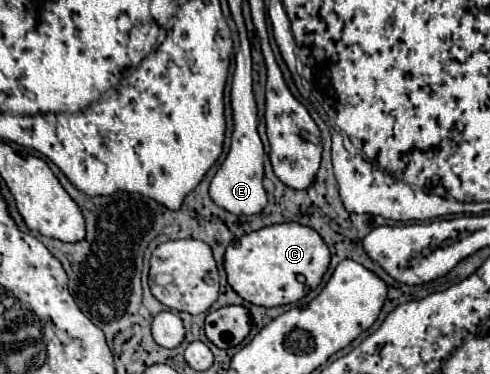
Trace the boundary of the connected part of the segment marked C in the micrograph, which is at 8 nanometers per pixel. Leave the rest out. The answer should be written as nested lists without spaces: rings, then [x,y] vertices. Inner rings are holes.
[[[286,222],[250,232],[226,248],[224,270],[232,290],[246,302],[272,308],[304,298],[328,270],[330,250],[320,234],[308,226]]]

